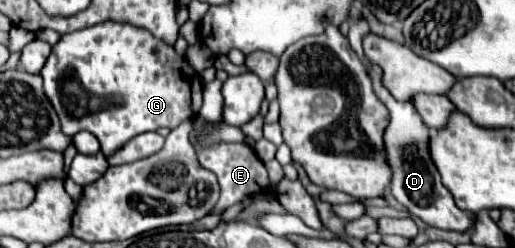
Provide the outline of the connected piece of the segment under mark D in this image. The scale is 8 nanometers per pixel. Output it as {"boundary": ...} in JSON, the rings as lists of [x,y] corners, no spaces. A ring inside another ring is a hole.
{"boundary":[[[360,16],[358,20],[354,20],[350,24],[350,34],[348,34],[348,40],[350,40],[350,46],[352,50],[360,56],[360,60],[364,62],[364,66],[368,68],[370,72],[370,78],[374,82],[374,92],[378,94],[378,98],[382,98],[382,102],[388,106],[390,114],[392,114],[392,120],[390,120],[390,126],[386,128],[386,134],[384,134],[384,142],[386,142],[386,152],[388,152],[388,160],[390,160],[390,168],[394,170],[392,174],[392,192],[396,196],[396,200],[400,204],[404,204],[410,214],[422,218],[428,226],[436,226],[436,228],[442,228],[442,230],[454,230],[454,232],[468,232],[470,228],[474,228],[474,222],[476,222],[476,214],[470,214],[470,212],[464,212],[460,210],[456,204],[454,204],[454,198],[452,194],[442,186],[440,178],[438,178],[438,170],[430,158],[430,152],[428,152],[428,138],[430,138],[430,130],[428,126],[418,118],[418,112],[414,110],[414,106],[410,106],[410,102],[398,102],[392,98],[390,92],[386,92],[386,88],[382,86],[380,82],[380,68],[378,66],[372,66],[366,56],[364,56],[364,50],[362,50],[362,38],[364,34],[368,34],[368,24],[366,20]]]}

